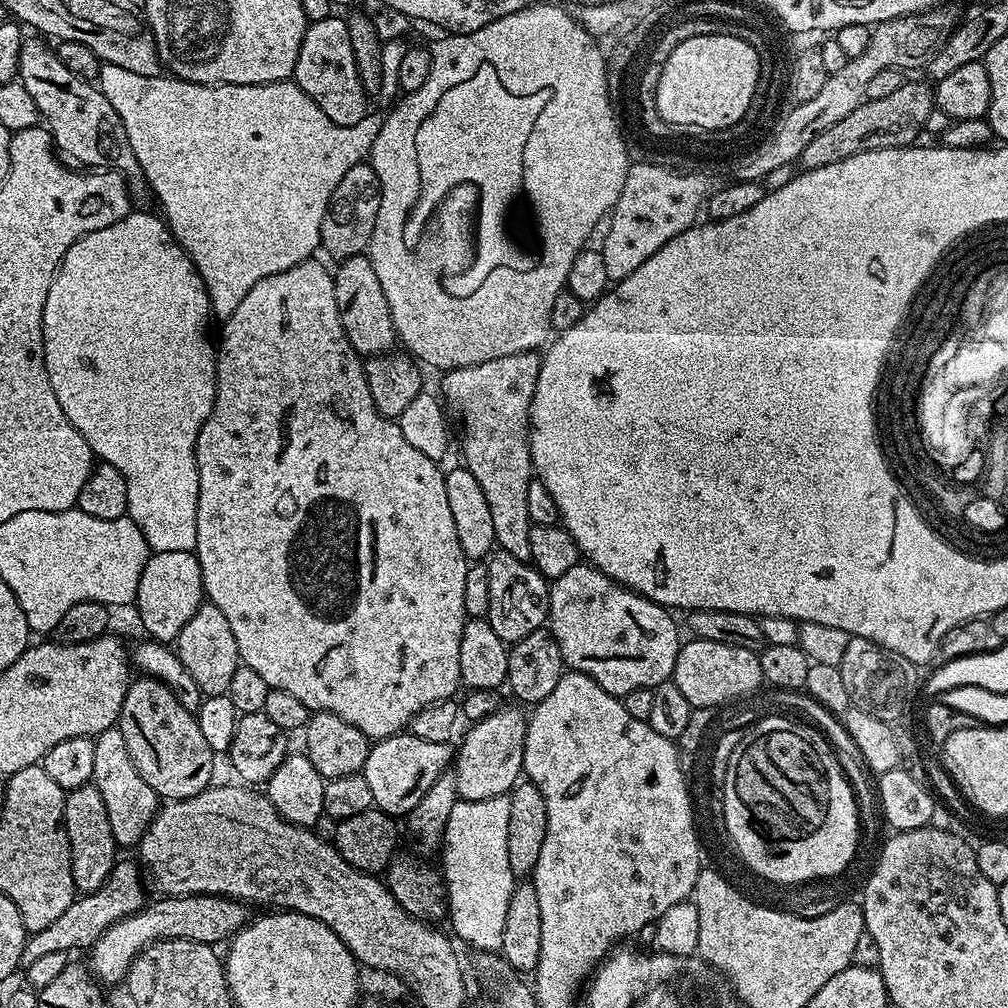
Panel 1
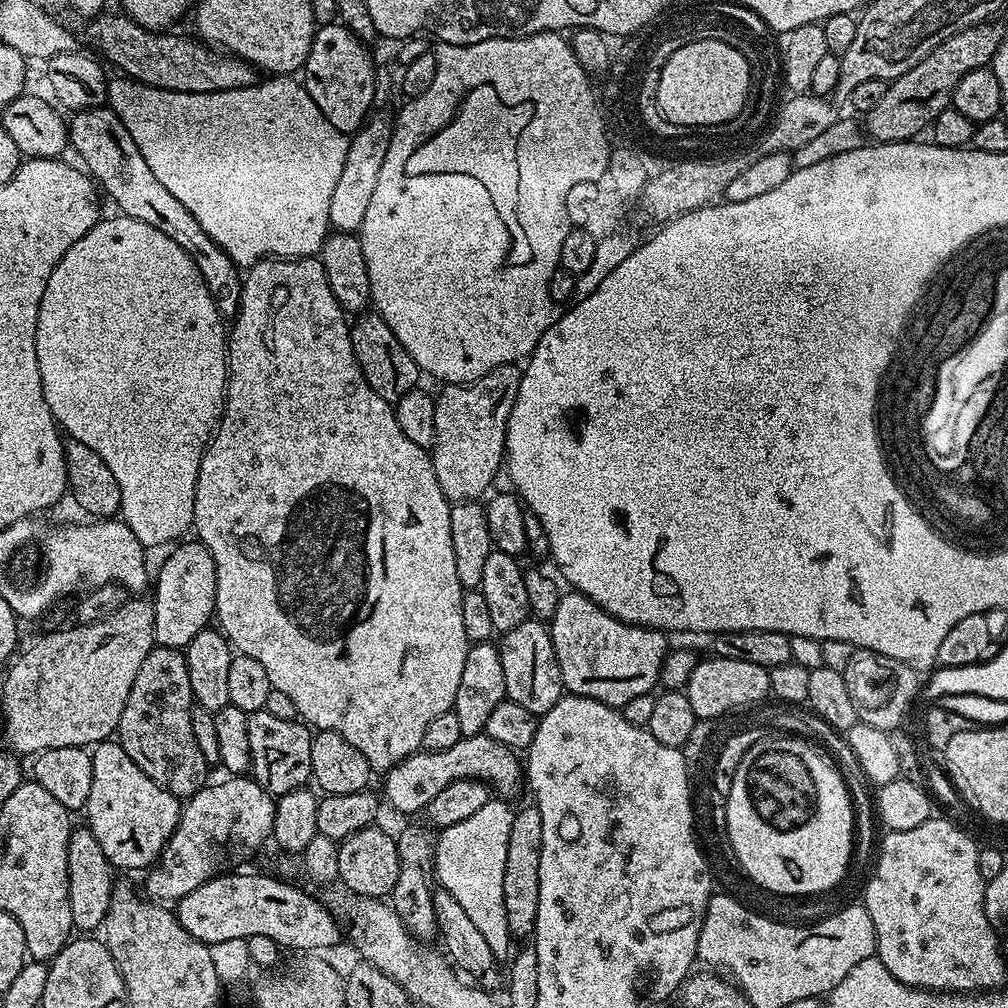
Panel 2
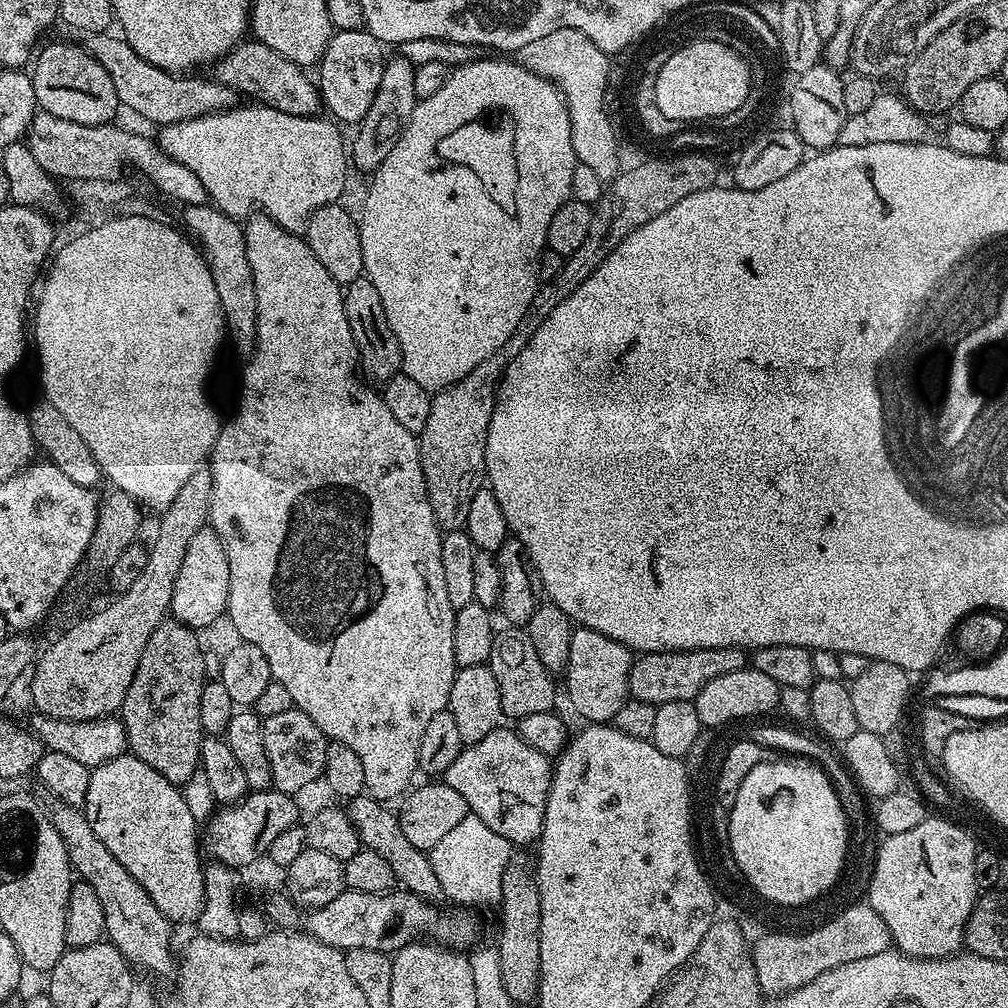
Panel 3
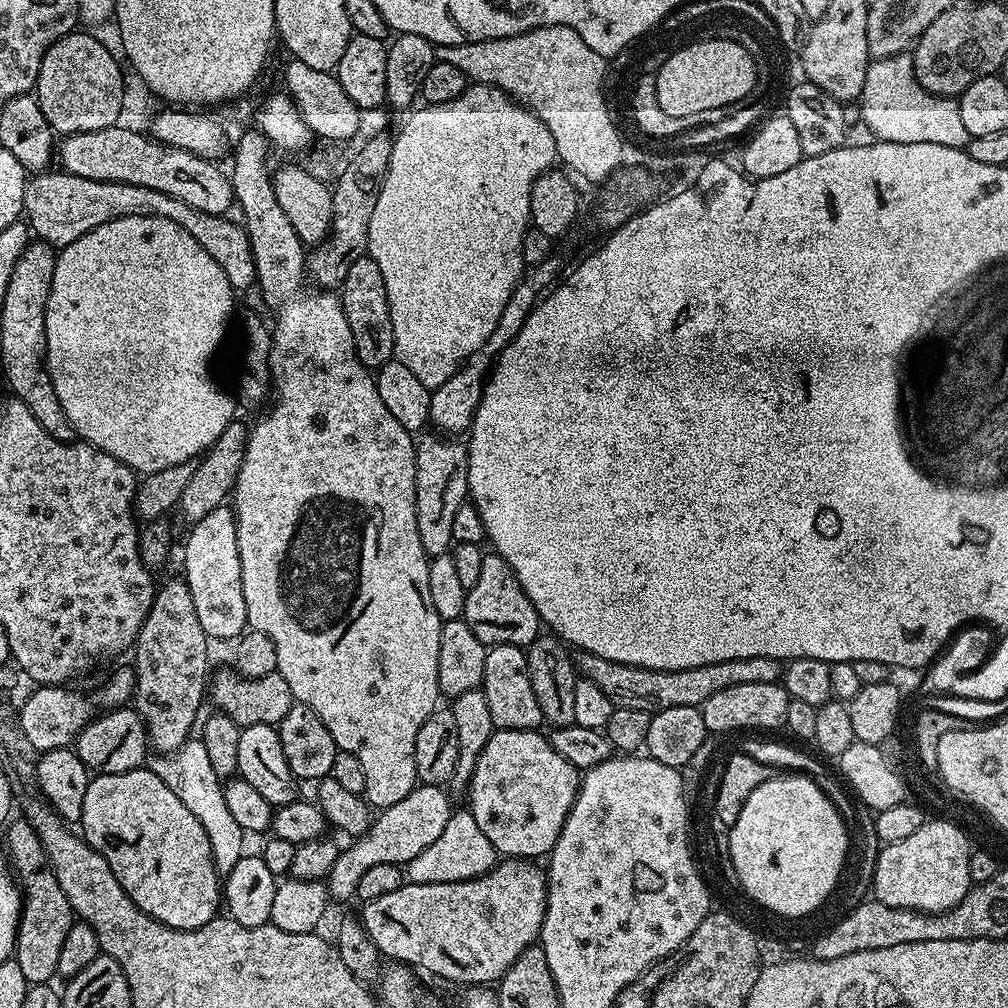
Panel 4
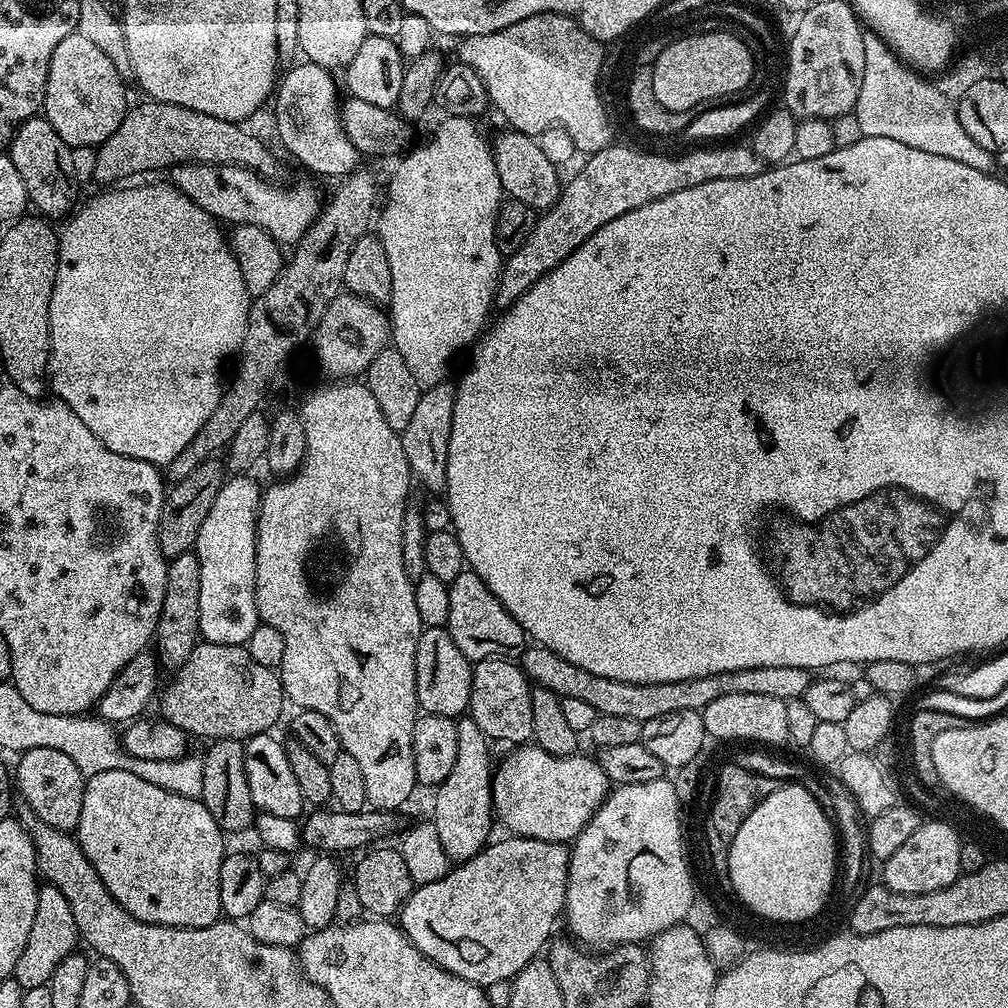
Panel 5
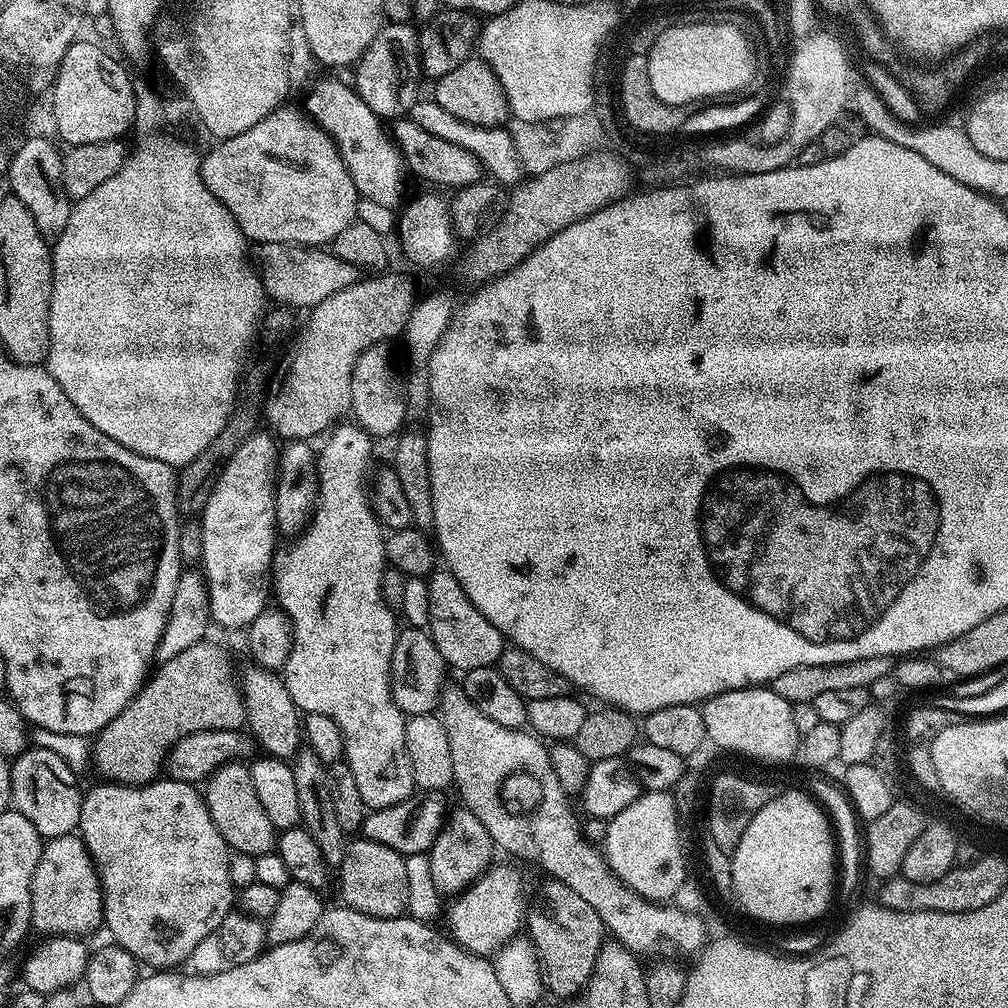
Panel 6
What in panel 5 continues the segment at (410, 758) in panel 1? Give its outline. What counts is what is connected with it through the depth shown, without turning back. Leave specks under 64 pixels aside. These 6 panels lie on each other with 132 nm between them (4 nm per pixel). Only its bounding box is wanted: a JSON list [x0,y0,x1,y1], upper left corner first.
[492,742,610,844]

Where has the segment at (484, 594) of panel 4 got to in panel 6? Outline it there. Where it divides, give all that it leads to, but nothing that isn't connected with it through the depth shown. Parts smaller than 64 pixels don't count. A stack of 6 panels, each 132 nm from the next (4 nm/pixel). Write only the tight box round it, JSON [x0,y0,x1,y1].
[426,570,505,674]

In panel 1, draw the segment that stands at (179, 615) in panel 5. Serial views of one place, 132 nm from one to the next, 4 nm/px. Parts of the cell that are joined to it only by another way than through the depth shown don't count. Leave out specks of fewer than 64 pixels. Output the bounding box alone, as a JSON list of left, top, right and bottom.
[118,679,214,802]

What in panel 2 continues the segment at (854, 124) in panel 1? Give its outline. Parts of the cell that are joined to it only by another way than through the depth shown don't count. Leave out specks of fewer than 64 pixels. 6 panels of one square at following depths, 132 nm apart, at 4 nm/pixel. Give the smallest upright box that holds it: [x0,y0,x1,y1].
[866,22,1002,144]

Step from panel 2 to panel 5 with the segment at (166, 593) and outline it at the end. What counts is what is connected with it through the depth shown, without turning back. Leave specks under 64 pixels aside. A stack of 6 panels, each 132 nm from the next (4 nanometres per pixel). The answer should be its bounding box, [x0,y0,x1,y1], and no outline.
[195,474,262,645]

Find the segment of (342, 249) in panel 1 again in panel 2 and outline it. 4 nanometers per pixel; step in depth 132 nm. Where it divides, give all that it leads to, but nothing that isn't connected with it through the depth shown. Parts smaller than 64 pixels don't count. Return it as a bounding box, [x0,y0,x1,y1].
[328,116,393,233]

